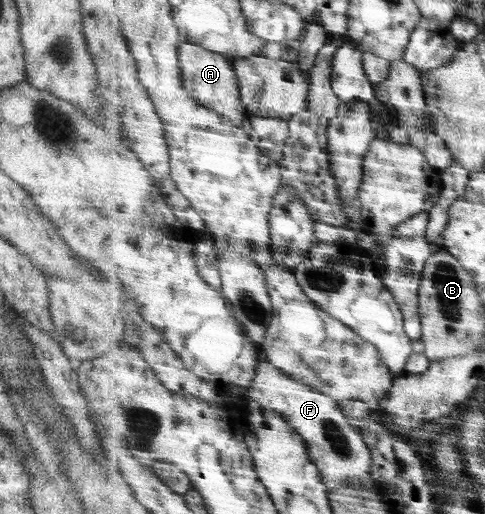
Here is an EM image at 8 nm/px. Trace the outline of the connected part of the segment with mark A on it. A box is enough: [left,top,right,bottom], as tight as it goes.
[179,41,250,126]

